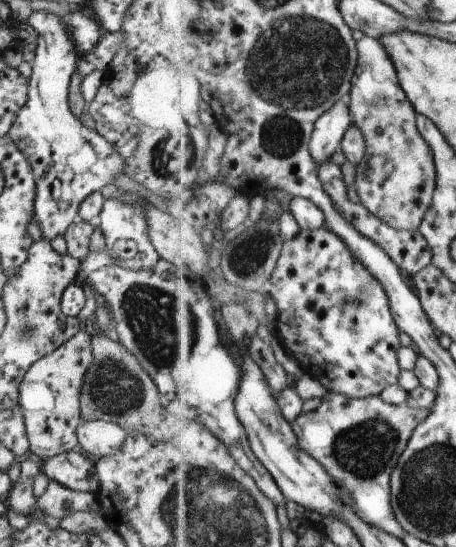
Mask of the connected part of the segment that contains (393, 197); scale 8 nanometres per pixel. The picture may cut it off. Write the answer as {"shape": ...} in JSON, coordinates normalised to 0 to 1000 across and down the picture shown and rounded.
{"shape":[[[803,64],[785,75],[785,86],[789,88],[789,119],[763,183],[772,197],[776,227],[792,232],[807,260],[805,293],[787,302],[787,322],[783,324],[794,371],[818,391],[871,420],[921,420],[939,384],[952,371],[961,342],[956,280],[917,230],[921,205],[879,154],[877,135],[851,88],[833,71],[811,64]]]}

